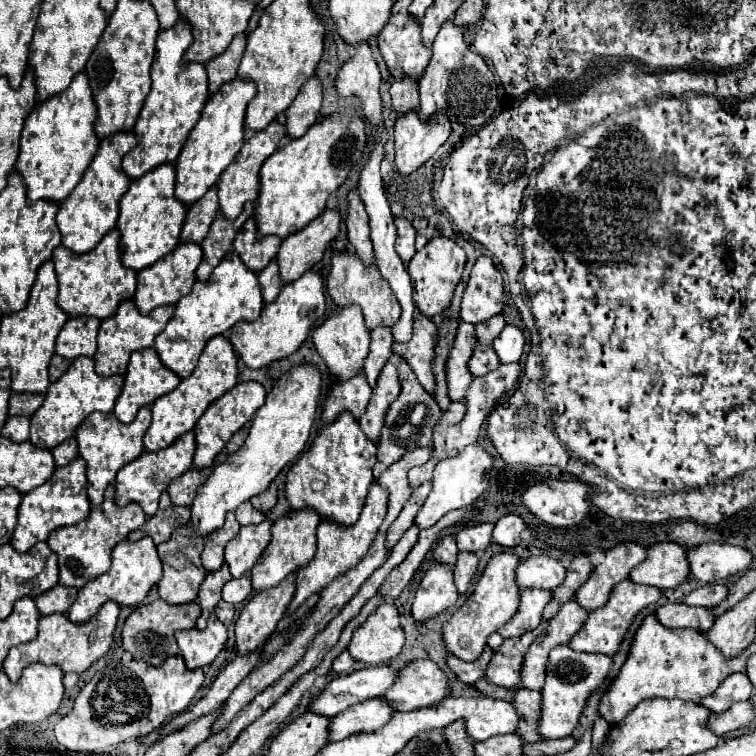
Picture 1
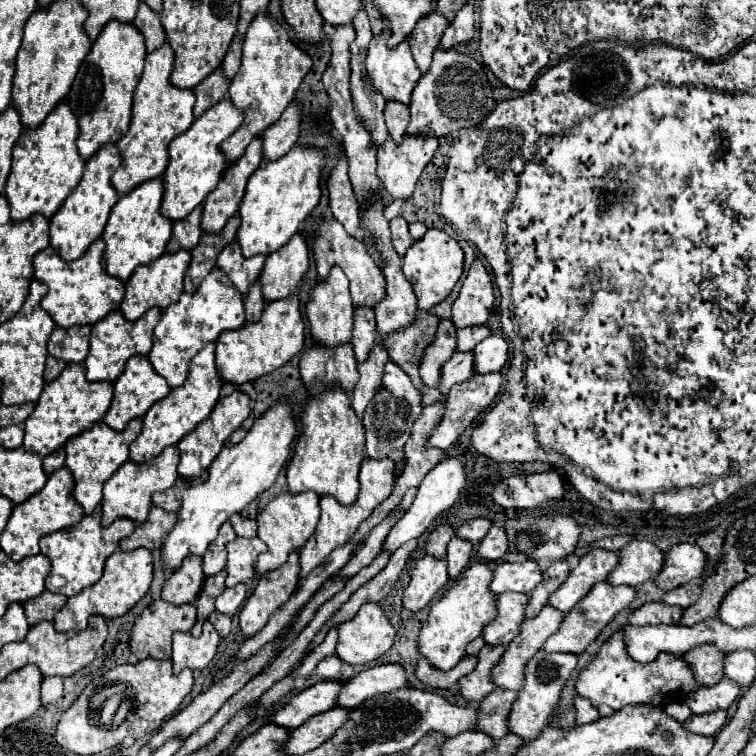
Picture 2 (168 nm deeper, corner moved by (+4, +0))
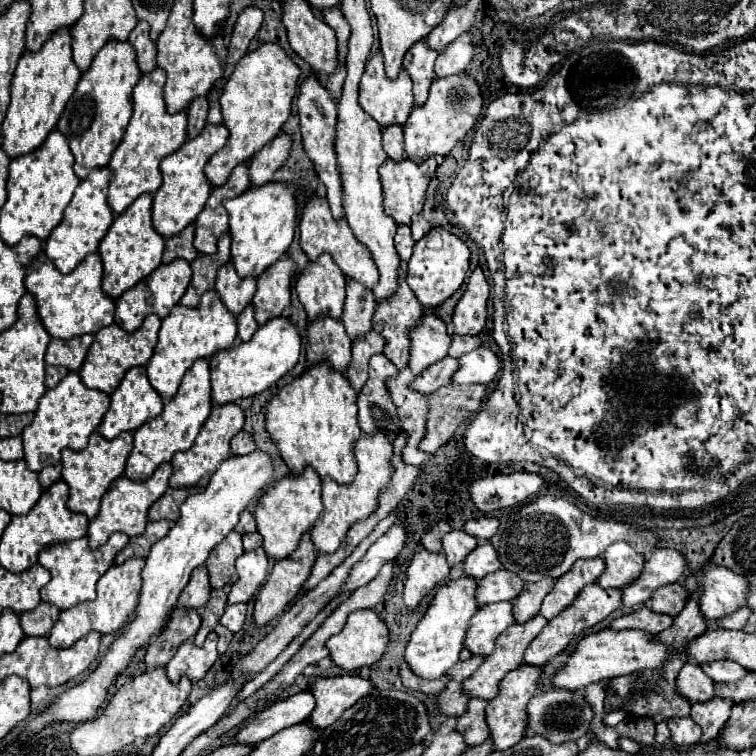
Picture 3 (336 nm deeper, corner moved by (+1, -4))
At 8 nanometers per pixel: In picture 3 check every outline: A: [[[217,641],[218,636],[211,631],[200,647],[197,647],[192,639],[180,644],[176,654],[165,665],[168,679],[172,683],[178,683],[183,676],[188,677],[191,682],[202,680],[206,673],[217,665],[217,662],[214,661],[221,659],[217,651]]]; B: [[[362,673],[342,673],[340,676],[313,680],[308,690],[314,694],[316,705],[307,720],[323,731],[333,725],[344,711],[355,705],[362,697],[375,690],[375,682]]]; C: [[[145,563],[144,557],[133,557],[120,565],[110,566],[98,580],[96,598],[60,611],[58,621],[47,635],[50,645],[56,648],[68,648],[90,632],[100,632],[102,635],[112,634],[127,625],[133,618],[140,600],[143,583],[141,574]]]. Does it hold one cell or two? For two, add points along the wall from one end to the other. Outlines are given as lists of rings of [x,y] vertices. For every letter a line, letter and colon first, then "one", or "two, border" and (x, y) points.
A: one
B: one
C: one

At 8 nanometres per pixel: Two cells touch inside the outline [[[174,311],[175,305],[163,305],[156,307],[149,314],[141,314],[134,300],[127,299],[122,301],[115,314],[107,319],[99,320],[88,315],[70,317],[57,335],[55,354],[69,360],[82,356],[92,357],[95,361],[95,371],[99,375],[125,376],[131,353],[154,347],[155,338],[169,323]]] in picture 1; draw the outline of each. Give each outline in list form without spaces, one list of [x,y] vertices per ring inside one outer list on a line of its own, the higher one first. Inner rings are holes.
[[[134,300],[122,301],[115,314],[101,320],[97,337],[98,346],[94,355],[95,371],[103,376],[125,376],[131,353],[154,347],[155,338],[169,323],[174,311],[175,305],[163,305],[156,307],[149,314],[141,314]]]
[[[70,317],[57,335],[55,354],[69,360],[82,356],[94,358],[98,346],[99,326],[101,320],[97,317]]]

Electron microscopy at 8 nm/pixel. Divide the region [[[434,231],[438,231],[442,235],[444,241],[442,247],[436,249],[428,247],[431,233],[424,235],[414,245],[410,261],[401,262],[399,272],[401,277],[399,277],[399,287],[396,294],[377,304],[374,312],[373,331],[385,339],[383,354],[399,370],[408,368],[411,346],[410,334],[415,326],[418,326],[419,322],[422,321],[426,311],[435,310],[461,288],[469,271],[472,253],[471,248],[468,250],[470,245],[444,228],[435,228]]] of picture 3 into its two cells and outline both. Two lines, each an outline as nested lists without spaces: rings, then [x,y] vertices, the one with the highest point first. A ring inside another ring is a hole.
[[[435,228],[434,231],[438,231],[442,235],[444,241],[442,247],[436,249],[428,247],[431,233],[424,235],[414,245],[412,258],[407,262],[406,284],[410,286],[410,289],[412,289],[426,311],[435,310],[436,307],[439,307],[441,303],[444,303],[446,299],[461,288],[469,271],[468,267],[472,253],[471,248],[468,250],[470,245],[464,243],[457,235],[449,233],[444,228]]]
[[[401,262],[399,275],[399,287],[394,296],[387,298],[386,301],[377,304],[374,318],[373,331],[385,339],[383,354],[388,357],[397,369],[404,370],[408,368],[408,360],[410,357],[410,346],[412,333],[415,326],[424,318],[426,312],[425,307],[420,304],[418,298],[414,295],[410,286],[406,284],[407,262]]]

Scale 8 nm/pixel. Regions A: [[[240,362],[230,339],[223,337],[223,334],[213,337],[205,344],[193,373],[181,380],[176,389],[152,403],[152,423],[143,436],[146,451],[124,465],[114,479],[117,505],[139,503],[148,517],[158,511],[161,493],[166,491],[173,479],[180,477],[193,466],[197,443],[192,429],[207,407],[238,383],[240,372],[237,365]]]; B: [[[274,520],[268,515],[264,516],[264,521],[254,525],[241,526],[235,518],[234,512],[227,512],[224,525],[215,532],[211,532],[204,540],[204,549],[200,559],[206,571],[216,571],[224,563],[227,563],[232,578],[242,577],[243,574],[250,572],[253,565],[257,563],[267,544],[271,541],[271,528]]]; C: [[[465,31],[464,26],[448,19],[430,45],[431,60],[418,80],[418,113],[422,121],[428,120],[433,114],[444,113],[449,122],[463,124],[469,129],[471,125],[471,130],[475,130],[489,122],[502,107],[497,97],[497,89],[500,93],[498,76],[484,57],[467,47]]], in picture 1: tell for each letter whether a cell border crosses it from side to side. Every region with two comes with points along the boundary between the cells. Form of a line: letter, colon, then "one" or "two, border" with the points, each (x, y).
A: two, border (192, 430), (187, 430), (160, 450), (146, 450)
B: two, border (242, 526), (236, 535), (224, 546), (224, 562)
C: one

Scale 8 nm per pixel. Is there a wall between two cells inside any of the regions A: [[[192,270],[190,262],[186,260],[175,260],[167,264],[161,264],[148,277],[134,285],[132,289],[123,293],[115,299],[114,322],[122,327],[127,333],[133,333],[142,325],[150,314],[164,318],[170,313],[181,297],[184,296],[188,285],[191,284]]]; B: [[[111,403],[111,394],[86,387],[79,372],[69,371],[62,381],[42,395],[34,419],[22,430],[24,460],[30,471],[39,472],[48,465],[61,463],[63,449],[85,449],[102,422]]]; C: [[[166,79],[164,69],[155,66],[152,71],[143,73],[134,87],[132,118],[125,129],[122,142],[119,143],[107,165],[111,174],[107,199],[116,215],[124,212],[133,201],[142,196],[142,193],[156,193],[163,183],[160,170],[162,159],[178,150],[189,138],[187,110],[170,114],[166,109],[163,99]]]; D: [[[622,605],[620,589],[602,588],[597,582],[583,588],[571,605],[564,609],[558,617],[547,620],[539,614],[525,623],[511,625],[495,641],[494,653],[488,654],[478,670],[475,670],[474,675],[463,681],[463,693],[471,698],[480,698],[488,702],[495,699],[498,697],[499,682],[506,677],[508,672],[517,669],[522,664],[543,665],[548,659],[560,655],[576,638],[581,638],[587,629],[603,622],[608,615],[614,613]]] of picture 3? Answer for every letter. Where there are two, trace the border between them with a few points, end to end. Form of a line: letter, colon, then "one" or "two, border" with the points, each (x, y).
A: one
B: one
C: one
D: two, border (547, 620), (525, 649), (523, 653), (524, 663)

